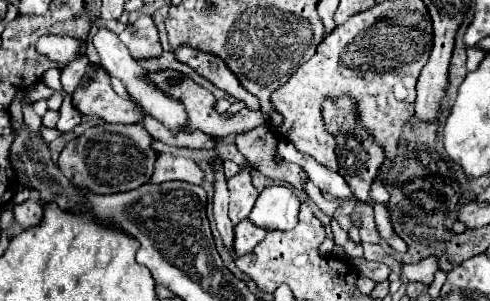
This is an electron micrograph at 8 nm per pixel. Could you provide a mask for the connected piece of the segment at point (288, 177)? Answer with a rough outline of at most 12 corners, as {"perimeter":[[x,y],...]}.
{"perimeter":[[265,124],[239,134],[239,152],[261,174],[305,192],[303,168],[275,152],[279,140]]}

